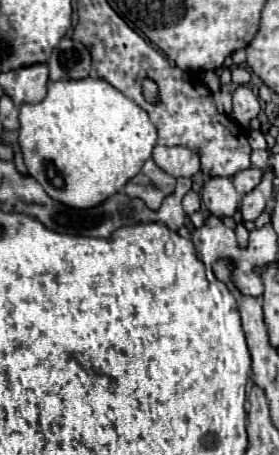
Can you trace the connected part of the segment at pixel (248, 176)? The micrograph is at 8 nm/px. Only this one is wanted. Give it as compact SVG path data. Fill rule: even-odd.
M251 167L251 169L239 171L233 177L233 185L235 185L235 189L237 189L239 195L245 195L245 193L253 191L261 183L261 177L263 177L263 171L257 169L257 167Z

